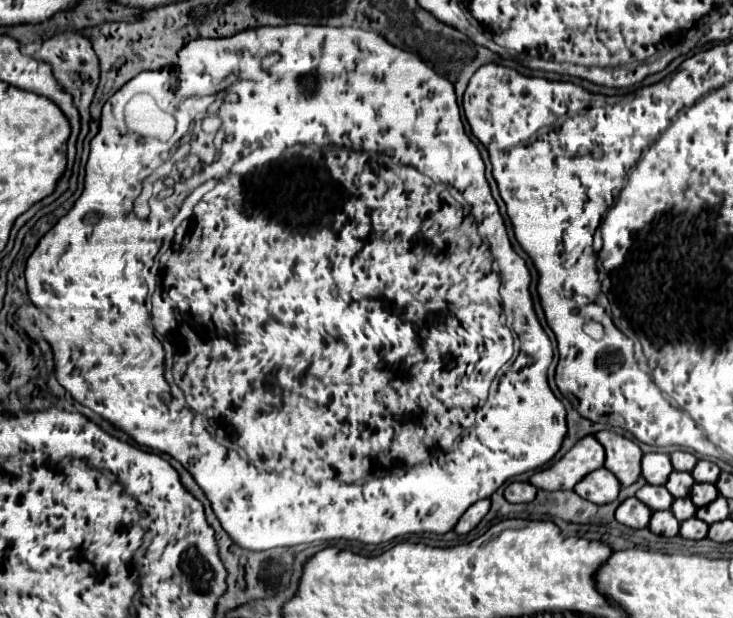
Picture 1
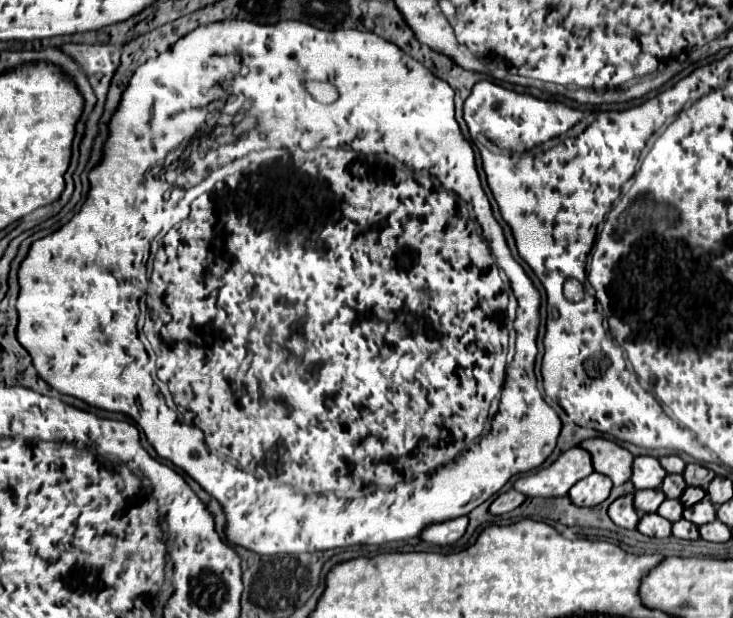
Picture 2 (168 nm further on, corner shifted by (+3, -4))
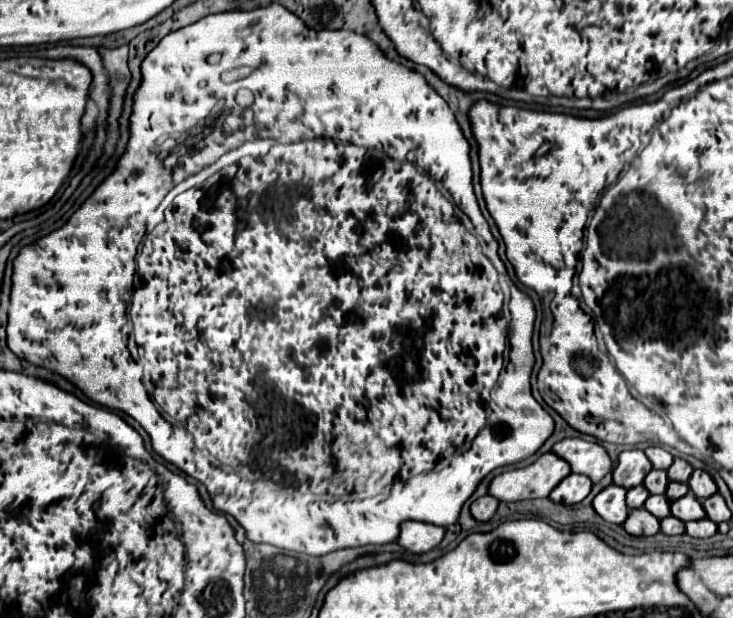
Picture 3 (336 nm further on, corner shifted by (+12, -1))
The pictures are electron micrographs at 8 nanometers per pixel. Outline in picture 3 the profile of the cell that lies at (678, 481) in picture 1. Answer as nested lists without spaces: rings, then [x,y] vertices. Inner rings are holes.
[[[652,469],[652,471],[646,475],[644,485],[648,487],[650,493],[666,493],[666,487],[668,487],[668,475],[666,475],[666,471]]]

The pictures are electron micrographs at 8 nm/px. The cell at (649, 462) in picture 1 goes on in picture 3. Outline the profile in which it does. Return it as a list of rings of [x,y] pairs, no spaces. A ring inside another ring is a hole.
[[[640,449],[622,451],[618,457],[618,465],[614,467],[614,483],[632,489],[644,481],[644,477],[652,471],[652,463],[648,461],[646,453]]]

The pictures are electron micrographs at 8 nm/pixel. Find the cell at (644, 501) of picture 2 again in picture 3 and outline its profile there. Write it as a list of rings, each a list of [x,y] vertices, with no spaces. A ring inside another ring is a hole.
[[[644,485],[632,487],[632,489],[628,489],[626,505],[628,505],[630,509],[638,509],[638,507],[642,507],[642,505],[644,505],[644,501],[646,501],[648,497],[650,497],[650,493],[648,493],[648,489],[646,489]]]

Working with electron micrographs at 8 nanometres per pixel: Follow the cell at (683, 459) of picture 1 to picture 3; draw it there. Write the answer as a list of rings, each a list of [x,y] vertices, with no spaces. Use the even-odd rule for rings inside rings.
[[[650,447],[644,453],[652,461],[654,469],[668,469],[672,465],[672,461],[674,461],[674,457],[666,449],[662,449],[662,447]]]

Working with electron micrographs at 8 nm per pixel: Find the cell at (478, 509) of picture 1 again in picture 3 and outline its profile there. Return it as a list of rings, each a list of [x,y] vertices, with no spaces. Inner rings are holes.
[[[408,521],[404,523],[404,527],[400,527],[398,543],[410,549],[412,553],[426,553],[444,539],[444,533],[446,533],[444,527],[432,527],[428,523]]]

